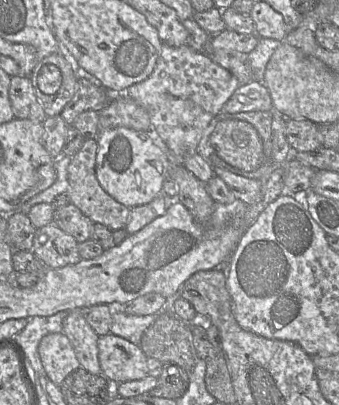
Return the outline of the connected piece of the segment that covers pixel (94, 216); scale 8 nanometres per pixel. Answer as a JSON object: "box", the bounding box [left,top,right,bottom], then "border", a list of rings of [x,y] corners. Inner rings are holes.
{"box":[66,139,131,231],"border":[[[88,139],[85,140],[82,148],[71,158],[67,169],[68,189],[66,194],[70,203],[75,205],[93,223],[103,224],[112,231],[125,229],[131,208],[117,202],[99,184],[95,172],[97,151],[97,140]]]}

